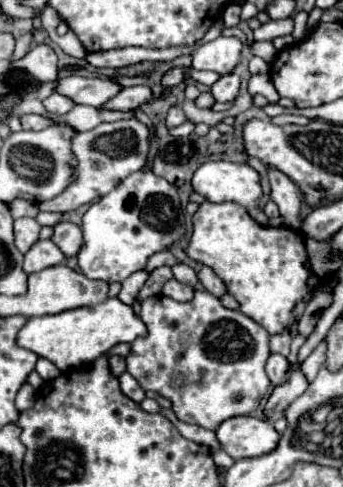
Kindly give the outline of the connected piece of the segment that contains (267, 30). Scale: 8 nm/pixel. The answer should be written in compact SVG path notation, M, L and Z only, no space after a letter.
M292 17L284 20L269 20L267 24L263 24L261 28L255 30L255 40L273 40L277 36L285 36L293 31Z

